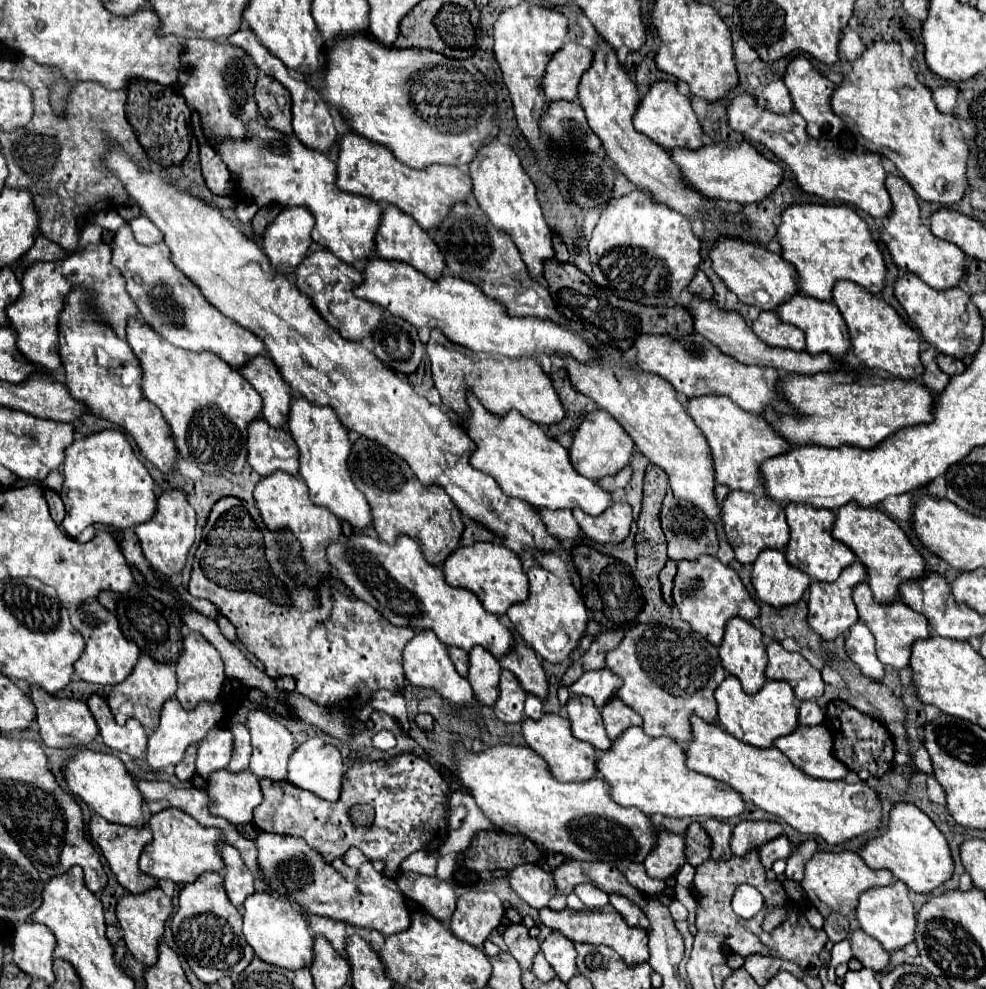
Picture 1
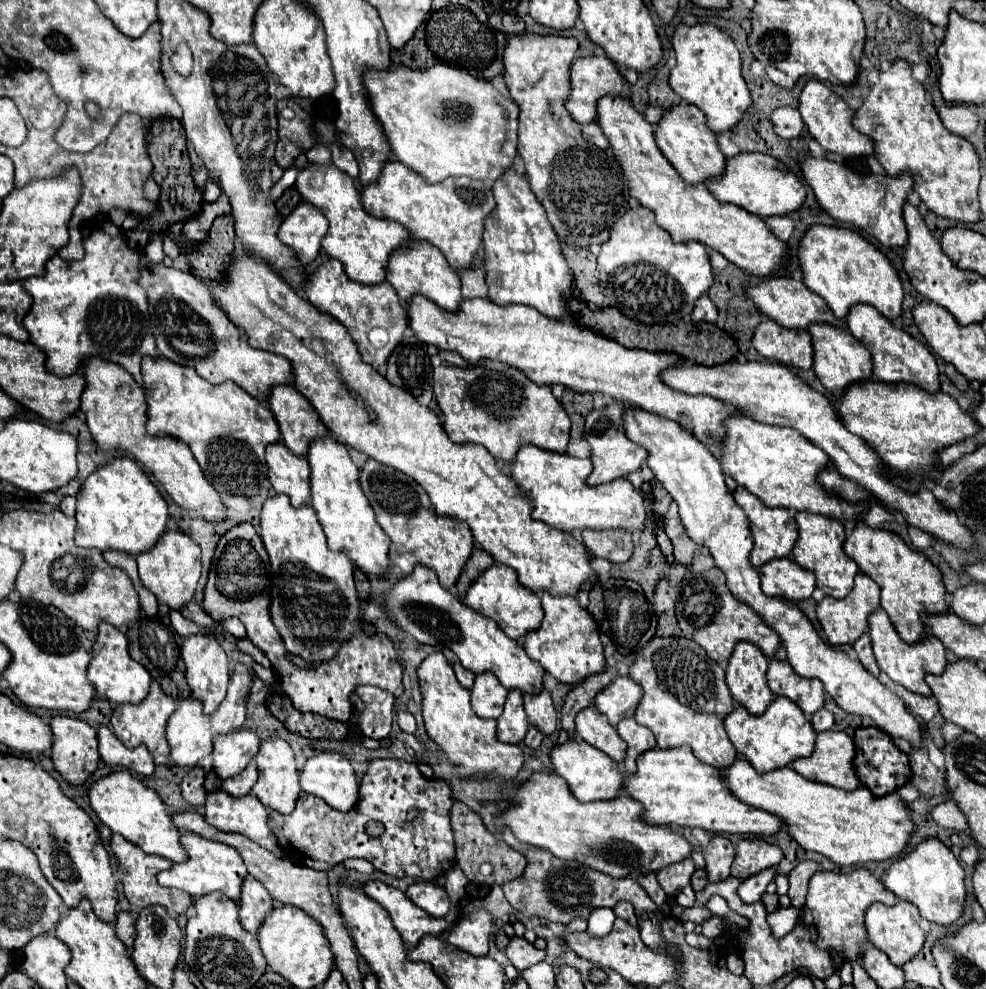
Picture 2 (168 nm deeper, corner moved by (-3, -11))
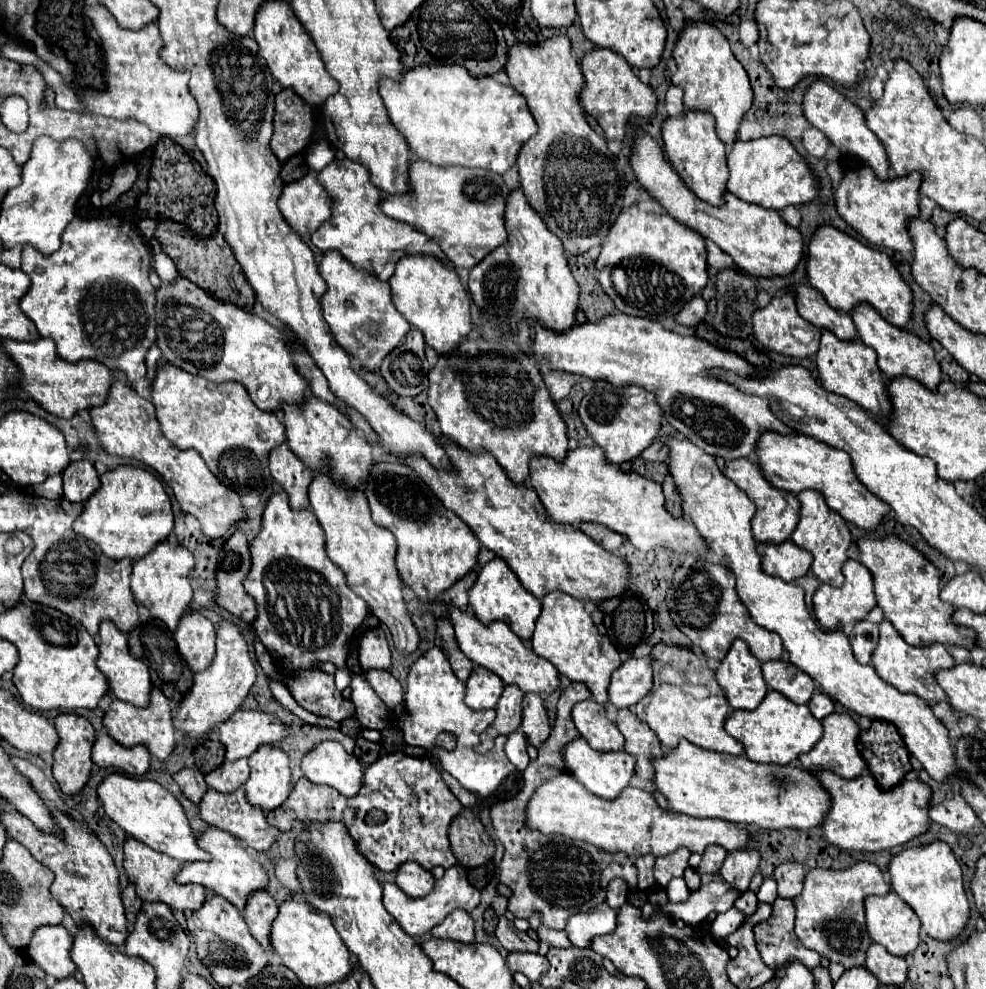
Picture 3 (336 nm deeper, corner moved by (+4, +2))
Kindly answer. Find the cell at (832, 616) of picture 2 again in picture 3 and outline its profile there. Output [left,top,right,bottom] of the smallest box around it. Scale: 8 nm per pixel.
[814,559,876,629]

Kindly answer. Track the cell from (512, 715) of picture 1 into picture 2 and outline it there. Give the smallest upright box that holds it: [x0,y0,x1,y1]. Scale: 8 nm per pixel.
[497,690,529,744]

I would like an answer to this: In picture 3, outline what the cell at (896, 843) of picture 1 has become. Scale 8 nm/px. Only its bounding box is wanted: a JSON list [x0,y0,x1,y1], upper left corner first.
[888,841,968,941]

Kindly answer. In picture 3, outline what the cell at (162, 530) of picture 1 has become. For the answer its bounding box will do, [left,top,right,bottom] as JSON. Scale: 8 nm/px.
[130,541,194,631]

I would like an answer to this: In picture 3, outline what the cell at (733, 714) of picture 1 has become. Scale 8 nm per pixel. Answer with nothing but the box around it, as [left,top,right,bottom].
[724,691,822,765]

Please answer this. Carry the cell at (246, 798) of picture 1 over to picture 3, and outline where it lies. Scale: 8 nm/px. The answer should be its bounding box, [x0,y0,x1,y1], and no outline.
[200,789,280,851]

